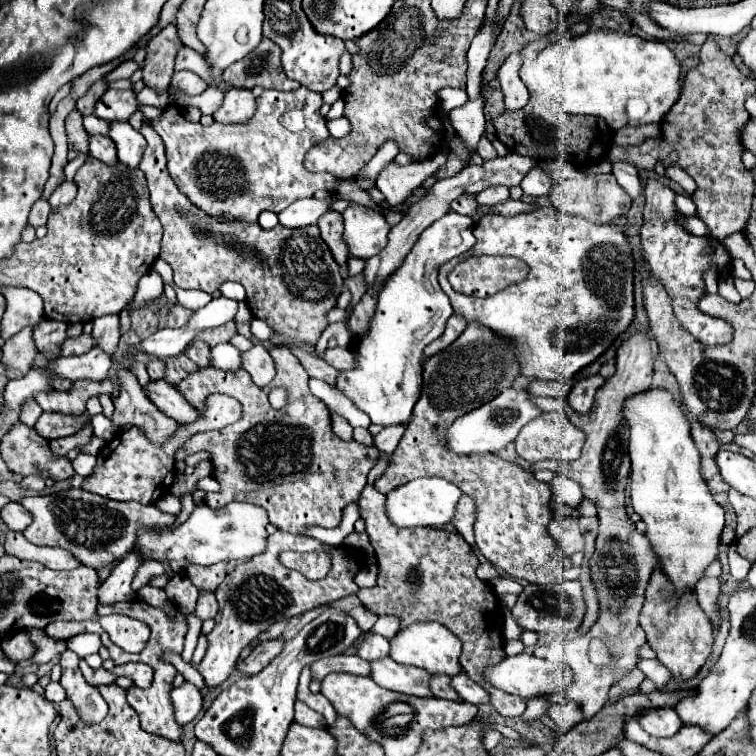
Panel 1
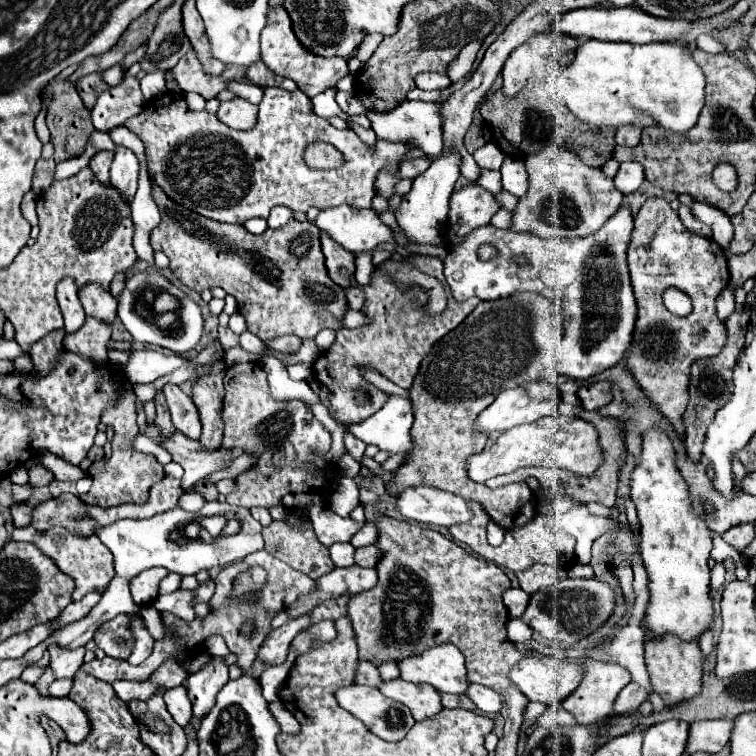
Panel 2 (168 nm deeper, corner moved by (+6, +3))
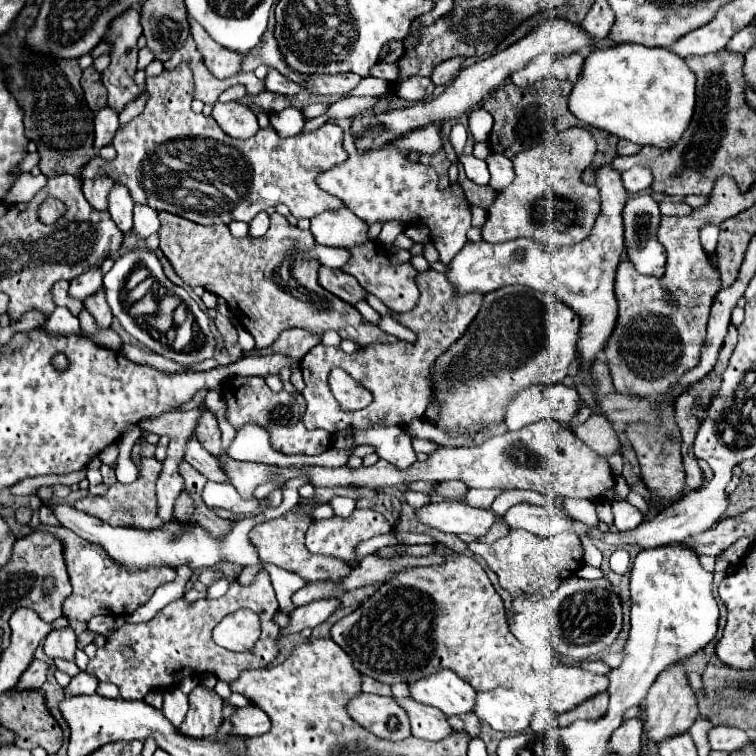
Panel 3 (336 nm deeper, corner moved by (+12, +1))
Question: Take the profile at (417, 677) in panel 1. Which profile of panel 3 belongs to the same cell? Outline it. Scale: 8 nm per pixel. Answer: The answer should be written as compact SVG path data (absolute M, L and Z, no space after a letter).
M400 698L400 704L408 710L412 736L440 742L452 734L452 726L448 724L448 718L440 714L440 710L432 710L432 706L424 706L420 702L414 702L412 698Z

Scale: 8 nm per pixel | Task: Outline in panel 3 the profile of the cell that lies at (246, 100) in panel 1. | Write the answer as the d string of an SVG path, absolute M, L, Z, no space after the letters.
M216 102L212 110L212 118L230 138L248 140L258 132L256 116L252 114L248 106L238 104L238 102L230 102L230 104Z

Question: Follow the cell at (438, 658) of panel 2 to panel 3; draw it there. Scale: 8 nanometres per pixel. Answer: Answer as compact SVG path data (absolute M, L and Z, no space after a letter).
M440 670L440 674L432 674L420 682L410 684L410 692L416 702L434 706L446 716L474 712L476 706L476 690L452 674L452 670Z

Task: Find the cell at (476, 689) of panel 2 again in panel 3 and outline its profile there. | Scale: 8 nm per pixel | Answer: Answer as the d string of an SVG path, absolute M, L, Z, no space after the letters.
M510 688L480 692L476 698L476 716L500 732L524 732L536 712L532 696Z

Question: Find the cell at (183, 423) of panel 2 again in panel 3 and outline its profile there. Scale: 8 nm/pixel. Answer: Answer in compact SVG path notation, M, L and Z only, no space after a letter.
M192 436L188 440L186 462L192 464L200 474L204 474L212 482L230 482L230 478L222 470L222 464L200 446L200 442L196 440L196 436Z

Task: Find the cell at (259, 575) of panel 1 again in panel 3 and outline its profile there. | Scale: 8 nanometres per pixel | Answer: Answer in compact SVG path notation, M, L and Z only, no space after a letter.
M196 686L190 698L190 710L178 732L188 738L214 738L222 726L222 698L204 688Z

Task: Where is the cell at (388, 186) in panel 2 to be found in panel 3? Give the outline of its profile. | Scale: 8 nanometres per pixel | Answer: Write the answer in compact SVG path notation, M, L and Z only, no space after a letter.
M347 131L343 135L343 146L349 152L348 160L322 172L316 178L318 188L342 200L344 206L350 208L368 226L374 222L384 224L390 220L396 220L404 226L426 224L430 228L430 238L440 254L440 260L450 264L450 260L468 242L466 232L470 230L470 204L466 202L462 188L456 184L454 188L438 190L436 170L420 162L410 162L410 158L394 146L360 154Z

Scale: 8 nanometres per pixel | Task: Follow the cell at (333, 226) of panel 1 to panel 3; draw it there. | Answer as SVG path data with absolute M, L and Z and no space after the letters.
M320 268L320 286L324 290L328 290L330 294L338 296L340 300L356 306L360 300L366 298L364 288L356 282L356 278L352 278L350 274L344 274L336 268Z

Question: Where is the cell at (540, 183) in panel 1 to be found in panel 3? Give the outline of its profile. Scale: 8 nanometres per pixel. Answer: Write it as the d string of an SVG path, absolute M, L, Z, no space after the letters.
M490 154L486 158L486 164L488 164L488 172L492 176L490 180L490 186L494 190L502 190L504 186L508 186L514 178L514 170L512 170L512 162L502 156L502 154Z

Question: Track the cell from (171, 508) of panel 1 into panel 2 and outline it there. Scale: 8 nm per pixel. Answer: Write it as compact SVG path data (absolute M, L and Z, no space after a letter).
M196 490L184 492L184 494L180 496L180 502L178 502L180 508L190 510L190 512L198 512L204 504L206 504L206 498L204 498L200 492L196 492Z

